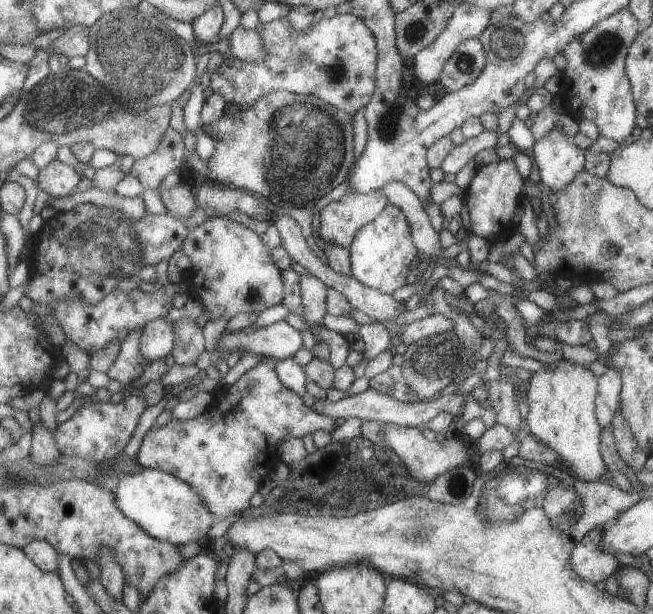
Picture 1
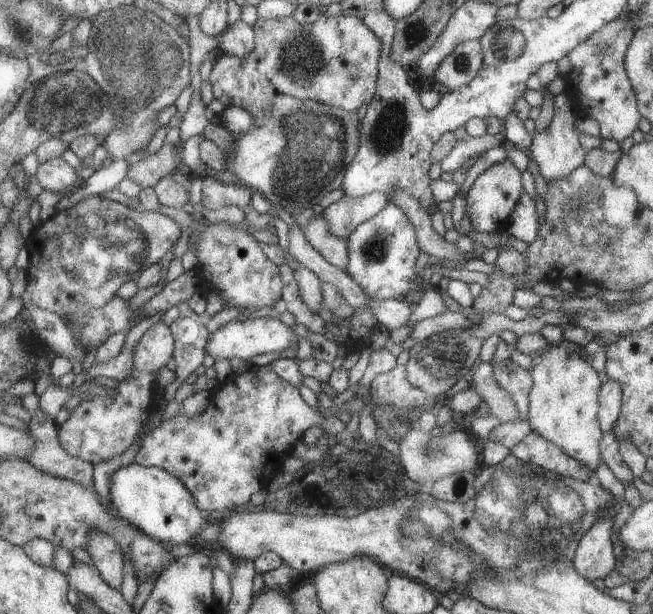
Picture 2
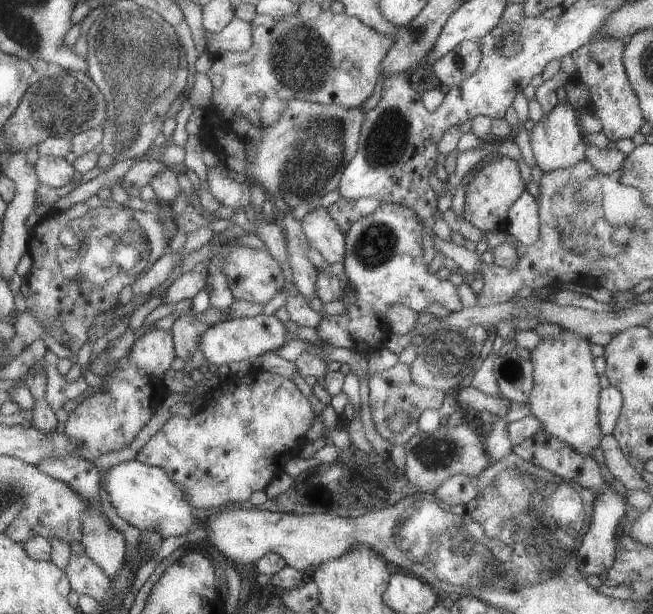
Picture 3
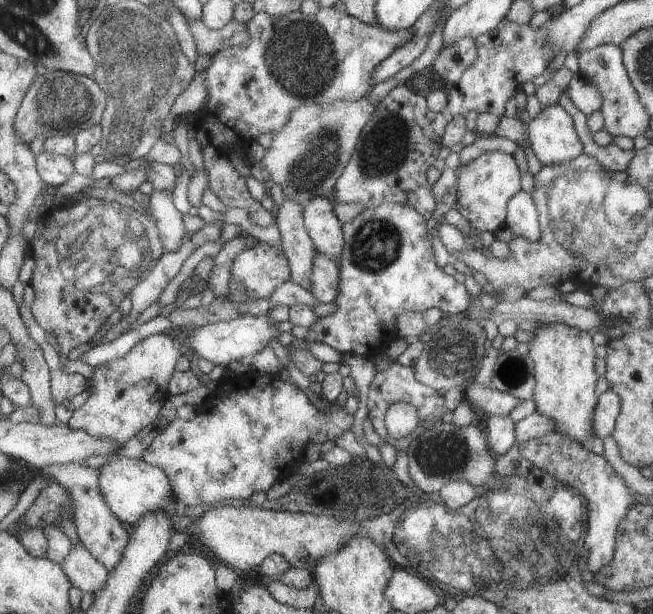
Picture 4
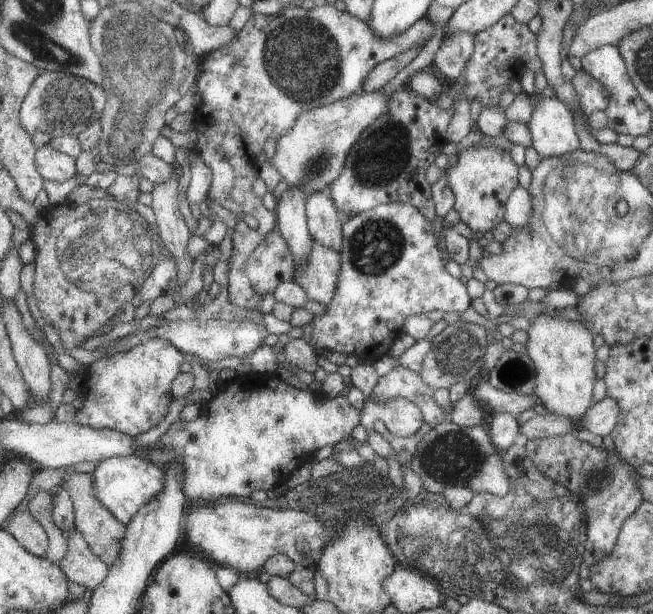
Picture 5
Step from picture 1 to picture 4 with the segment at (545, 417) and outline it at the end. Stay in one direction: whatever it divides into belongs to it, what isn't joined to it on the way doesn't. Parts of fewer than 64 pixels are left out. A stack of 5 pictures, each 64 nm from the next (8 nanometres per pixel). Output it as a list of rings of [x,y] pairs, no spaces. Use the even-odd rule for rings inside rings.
[[[549,323],[539,324],[533,332],[533,338],[528,344],[527,356],[534,364],[534,389],[532,400],[537,408],[537,413],[554,420],[554,430],[563,433],[570,439],[584,443],[587,447],[586,436],[592,434],[592,416],[595,403],[598,402],[595,396],[595,380],[597,374],[593,370],[593,344],[591,334],[585,331],[570,327],[569,325]]]

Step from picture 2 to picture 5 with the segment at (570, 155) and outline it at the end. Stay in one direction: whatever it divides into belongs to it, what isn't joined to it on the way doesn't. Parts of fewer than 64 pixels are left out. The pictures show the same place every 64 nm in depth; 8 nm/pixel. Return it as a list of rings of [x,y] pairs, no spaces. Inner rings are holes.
[[[555,95],[538,96],[526,125],[533,150],[540,158],[558,157],[579,149],[573,114]]]

